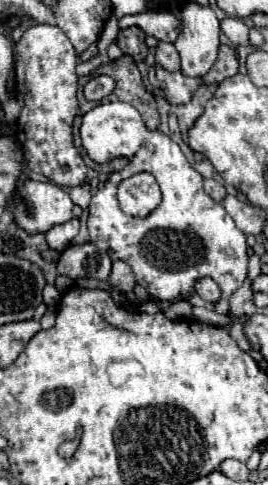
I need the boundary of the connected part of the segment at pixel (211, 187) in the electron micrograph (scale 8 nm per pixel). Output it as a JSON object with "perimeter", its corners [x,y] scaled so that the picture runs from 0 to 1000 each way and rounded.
{"perimeter":[[[757,371],[757,388],[765,388],[765,396],[795,408],[795,412],[810,412],[810,416],[825,416],[832,408],[840,408],[840,388],[817,379],[817,375],[802,375],[802,371]]]}

